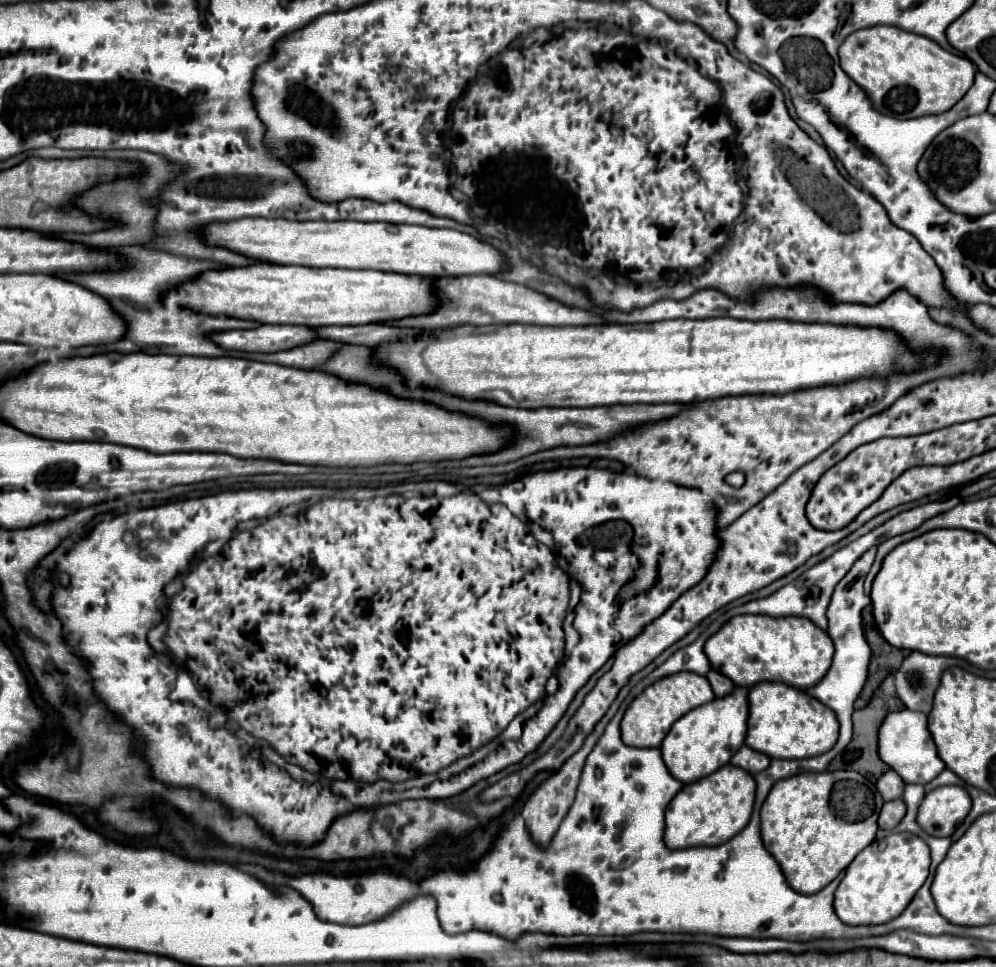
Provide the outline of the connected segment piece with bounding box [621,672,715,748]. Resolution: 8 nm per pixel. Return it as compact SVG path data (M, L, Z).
M685 672L685 674L673 674L667 678L661 678L655 684L647 686L643 690L643 694L631 702L631 706L627 708L627 712L621 720L621 738L627 746L657 748L661 744L661 740L665 738L665 734L669 732L673 722L677 722L689 710L711 702L711 698L715 698L715 696L713 696L713 690L705 676Z

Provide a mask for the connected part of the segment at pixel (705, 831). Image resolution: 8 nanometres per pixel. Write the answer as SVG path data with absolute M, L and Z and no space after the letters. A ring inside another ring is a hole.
M727 764L707 778L685 784L669 802L665 812L665 844L669 850L693 848L693 846L719 846L739 834L753 812L755 780L743 770Z

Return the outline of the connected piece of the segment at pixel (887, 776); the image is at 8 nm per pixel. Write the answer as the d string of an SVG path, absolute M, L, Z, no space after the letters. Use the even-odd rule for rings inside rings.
M889 770L889 772L885 772L885 774L877 780L877 790L879 790L879 794L883 796L885 802L887 802L887 800L897 800L897 798L903 796L905 782L903 782L893 770Z

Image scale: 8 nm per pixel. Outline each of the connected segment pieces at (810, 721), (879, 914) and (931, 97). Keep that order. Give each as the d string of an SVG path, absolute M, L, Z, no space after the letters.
M761 682L747 694L749 718L745 744L769 758L801 760L829 752L839 736L839 722L827 706L803 690L779 682Z
M889 834L885 838L885 850L877 848L877 842L869 844L845 870L845 876L835 892L835 912L843 924L849 926L873 926L873 924L885 924L893 918L897 918L913 900L917 890L923 886L923 882L929 876L929 846L913 834Z
M897 26L863 28L849 34L839 46L841 68L857 82L873 106L895 118L941 114L953 108L975 78L975 64L943 50L937 42L905 32Z

